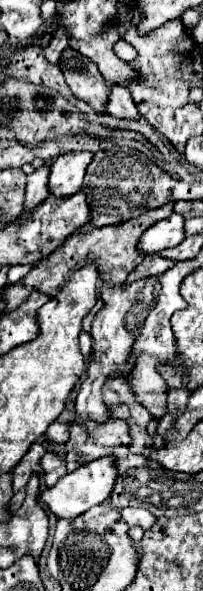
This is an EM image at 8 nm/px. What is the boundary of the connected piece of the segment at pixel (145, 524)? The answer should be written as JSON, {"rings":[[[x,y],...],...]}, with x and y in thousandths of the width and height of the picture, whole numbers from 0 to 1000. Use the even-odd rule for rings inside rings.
{"rings":[[[621,858],[591,865],[601,868],[601,878],[631,885],[631,888],[680,888],[700,892],[709,898],[739,895],[759,885],[768,885],[768,875],[749,868],[729,868],[729,861],[690,861],[690,858]]]}

